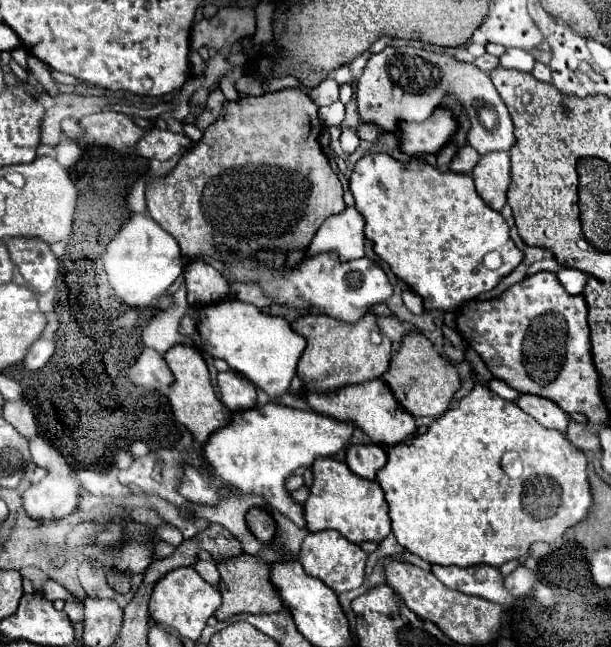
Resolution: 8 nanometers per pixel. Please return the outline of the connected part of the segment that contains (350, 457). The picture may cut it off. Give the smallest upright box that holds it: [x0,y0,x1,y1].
[346,444,386,480]

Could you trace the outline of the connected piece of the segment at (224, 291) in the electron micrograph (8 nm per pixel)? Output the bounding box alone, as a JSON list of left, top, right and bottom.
[184,258,230,306]

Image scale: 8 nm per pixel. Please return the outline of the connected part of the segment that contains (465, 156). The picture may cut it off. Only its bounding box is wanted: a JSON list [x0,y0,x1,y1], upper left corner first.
[450,144,480,174]

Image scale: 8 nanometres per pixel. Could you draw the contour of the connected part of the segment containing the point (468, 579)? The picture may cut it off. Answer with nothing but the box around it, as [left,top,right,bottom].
[430,564,514,608]

